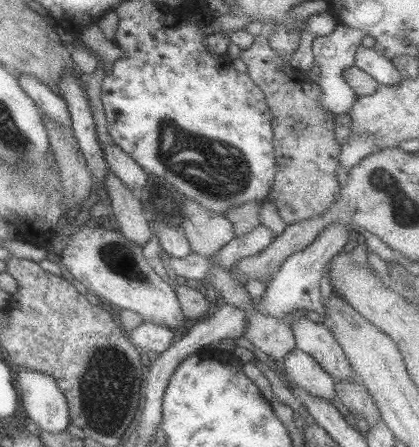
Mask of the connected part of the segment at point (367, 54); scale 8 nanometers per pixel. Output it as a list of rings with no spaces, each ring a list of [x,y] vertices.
[[[357,47],[355,66],[375,77],[379,84],[396,85],[403,78],[392,60],[380,55],[373,47]]]

